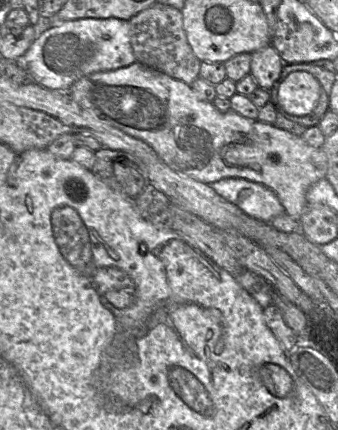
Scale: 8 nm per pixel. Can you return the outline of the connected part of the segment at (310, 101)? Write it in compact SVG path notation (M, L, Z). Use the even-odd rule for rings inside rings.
M306 71L291 72L280 82L275 96L275 107L281 106L282 110L293 118L308 118L314 115L316 104L321 95L321 85L319 81Z

